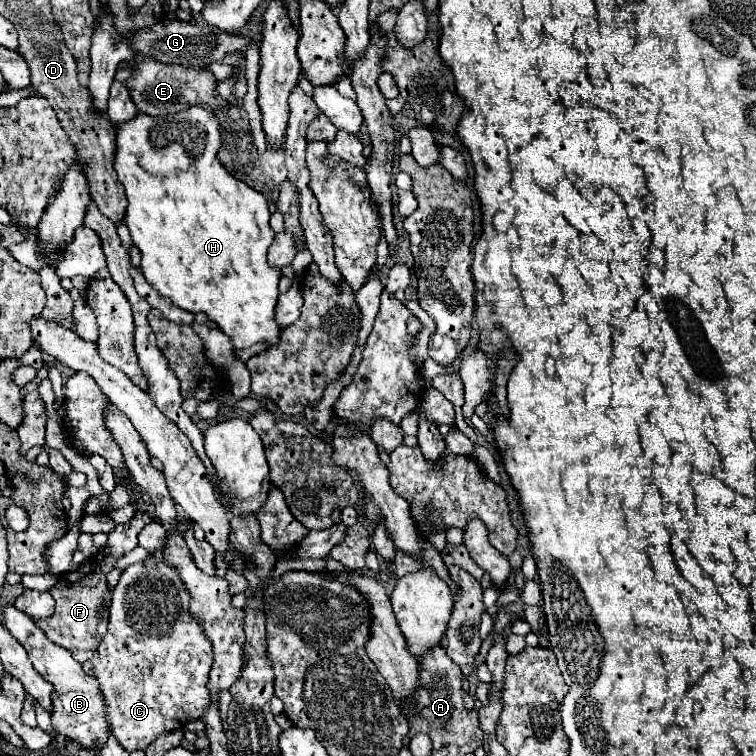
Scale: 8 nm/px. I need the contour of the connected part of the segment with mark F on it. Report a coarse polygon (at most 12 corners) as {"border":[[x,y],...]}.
{"border":[[150,516],[108,532],[108,544],[50,590],[56,612],[36,624],[78,662],[106,634],[106,572],[138,546]]}

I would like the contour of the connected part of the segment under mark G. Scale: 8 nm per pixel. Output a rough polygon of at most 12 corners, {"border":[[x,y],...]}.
{"border":[[112,16],[94,24],[88,90],[106,110],[122,60],[134,54],[204,68],[246,36],[180,20],[124,36]]}

